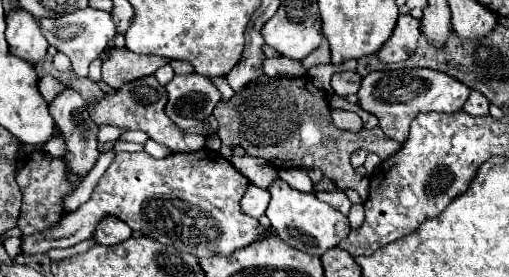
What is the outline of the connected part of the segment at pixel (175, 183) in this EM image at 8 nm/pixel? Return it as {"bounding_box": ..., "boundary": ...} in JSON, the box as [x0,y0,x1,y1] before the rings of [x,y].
{"bounding_box":[22,149,266,257],"boundary":[[[210,149],[172,153],[166,159],[152,159],[144,151],[118,153],[100,177],[90,201],[66,213],[58,227],[44,235],[22,237],[22,253],[34,255],[54,247],[72,247],[90,239],[96,223],[104,215],[114,215],[142,235],[152,235],[152,239],[164,245],[184,247],[184,253],[196,257],[230,255],[230,251],[256,241],[266,231],[256,219],[240,211],[240,199],[248,185],[250,181],[228,159]]]}

